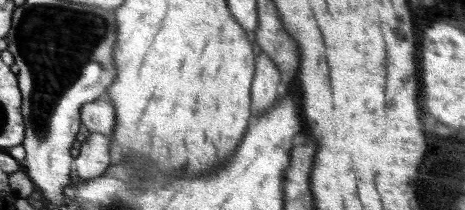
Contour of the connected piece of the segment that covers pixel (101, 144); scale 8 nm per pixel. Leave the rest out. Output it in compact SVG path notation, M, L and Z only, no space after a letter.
M90 131L90 136L82 143L80 153L75 159L75 179L88 181L104 175L113 161L110 143L110 137L97 131Z

